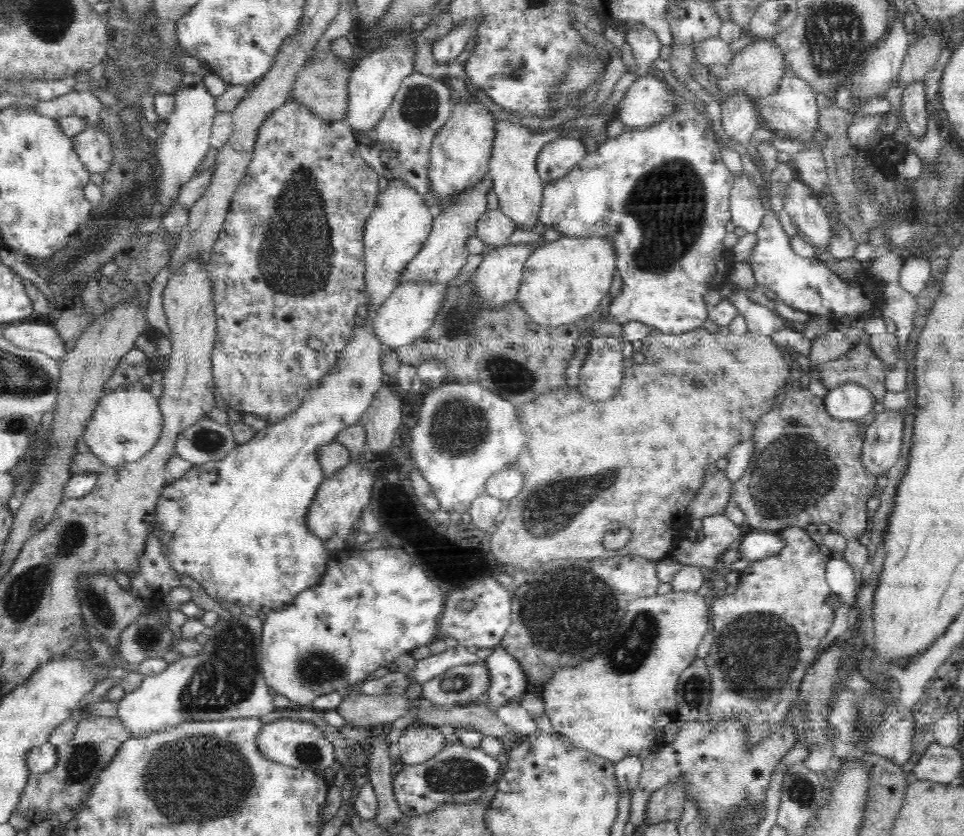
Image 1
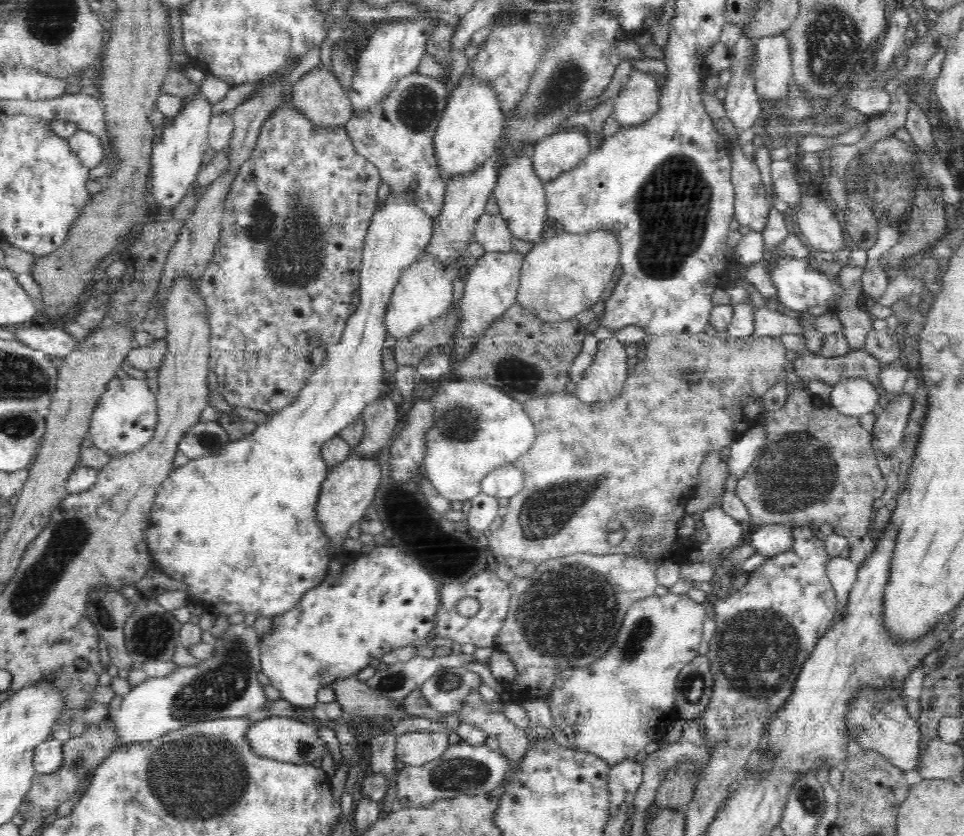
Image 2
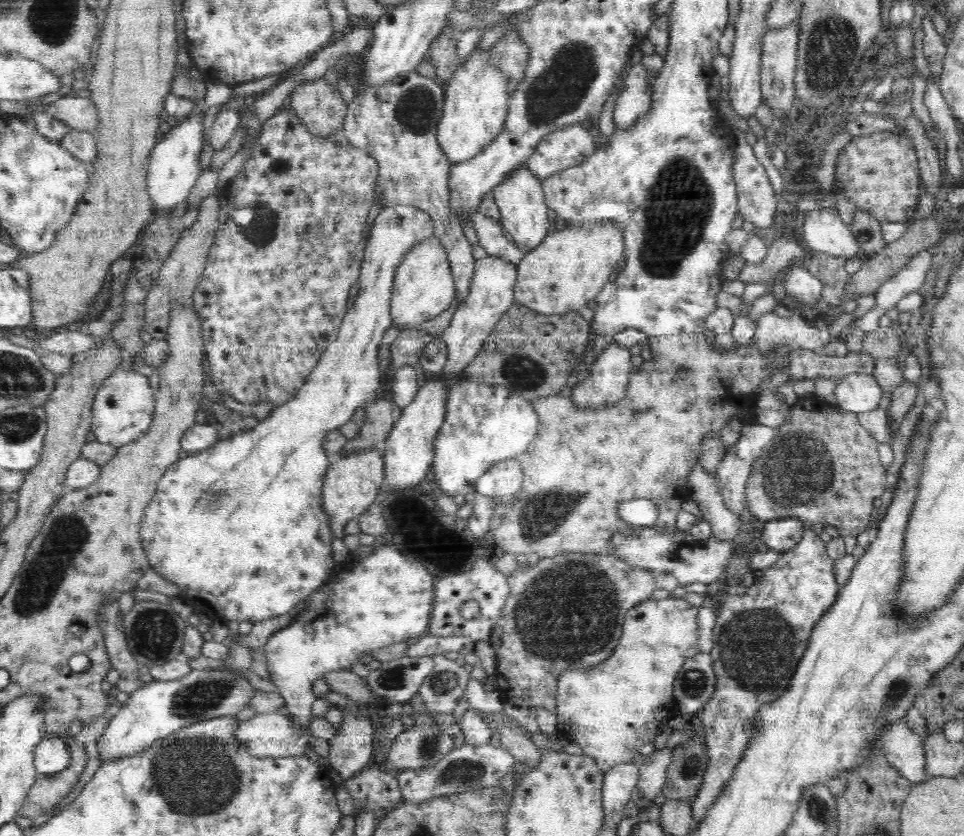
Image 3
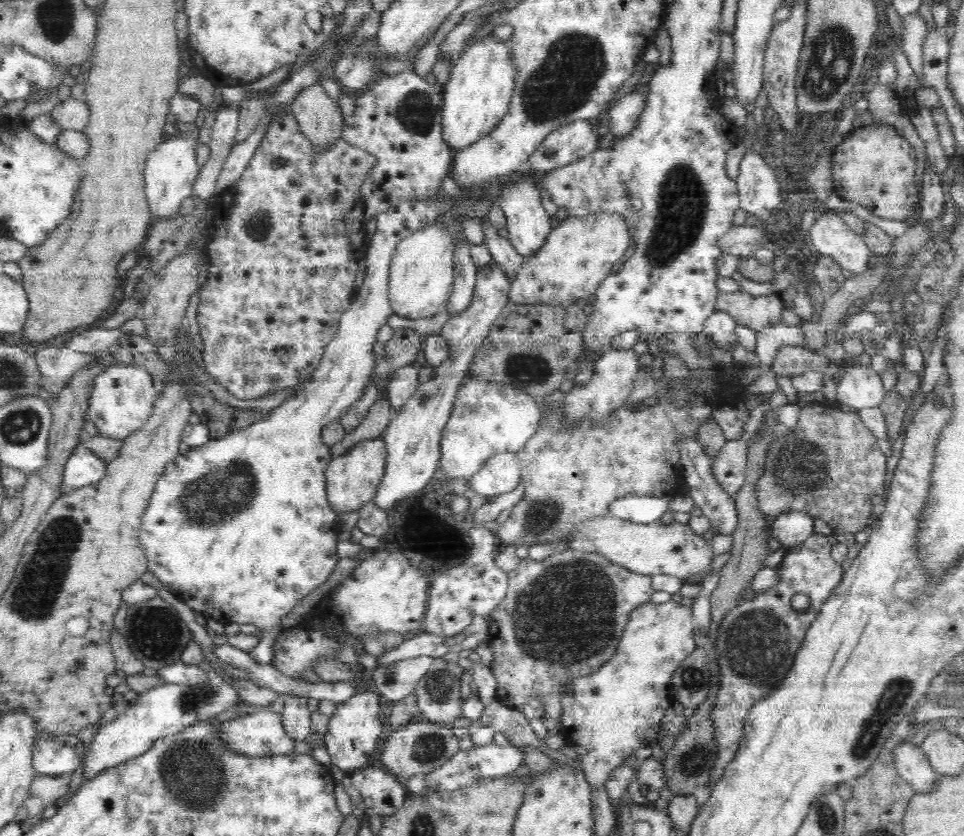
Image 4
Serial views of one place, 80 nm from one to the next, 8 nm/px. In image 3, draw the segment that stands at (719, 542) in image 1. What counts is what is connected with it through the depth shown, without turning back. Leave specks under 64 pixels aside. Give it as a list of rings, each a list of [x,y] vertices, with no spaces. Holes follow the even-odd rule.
[[[698,460],[688,475],[691,477],[689,485],[694,491],[692,498],[698,503],[703,520],[711,526],[713,537],[716,540],[736,540],[740,534],[741,517],[725,507],[717,477],[708,474]]]

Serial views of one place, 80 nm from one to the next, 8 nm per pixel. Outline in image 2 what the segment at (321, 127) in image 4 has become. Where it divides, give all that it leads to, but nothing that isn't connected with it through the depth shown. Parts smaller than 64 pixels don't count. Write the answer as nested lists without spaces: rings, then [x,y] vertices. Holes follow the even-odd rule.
[[[323,66],[313,68],[294,82],[288,100],[296,109],[304,113],[314,125],[319,127],[344,127],[354,112],[349,95],[344,91],[340,80],[334,75],[334,71],[332,69],[326,70]]]

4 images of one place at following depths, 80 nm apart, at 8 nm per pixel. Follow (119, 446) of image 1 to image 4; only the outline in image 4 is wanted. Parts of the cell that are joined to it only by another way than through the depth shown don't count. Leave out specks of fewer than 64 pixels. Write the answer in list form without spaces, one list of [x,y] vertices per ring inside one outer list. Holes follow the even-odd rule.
[[[120,363],[109,366],[94,382],[93,392],[88,400],[87,418],[94,424],[100,436],[123,441],[148,423],[157,396],[153,378],[144,367]]]

